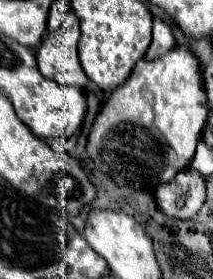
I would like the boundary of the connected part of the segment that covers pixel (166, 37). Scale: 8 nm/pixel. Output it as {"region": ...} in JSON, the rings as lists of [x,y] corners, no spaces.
{"region":[[[155,17],[155,21],[153,21],[153,41],[151,41],[151,47],[149,47],[145,57],[155,59],[157,55],[167,53],[173,45],[175,45],[175,37],[173,37],[171,27],[161,17]]]}

